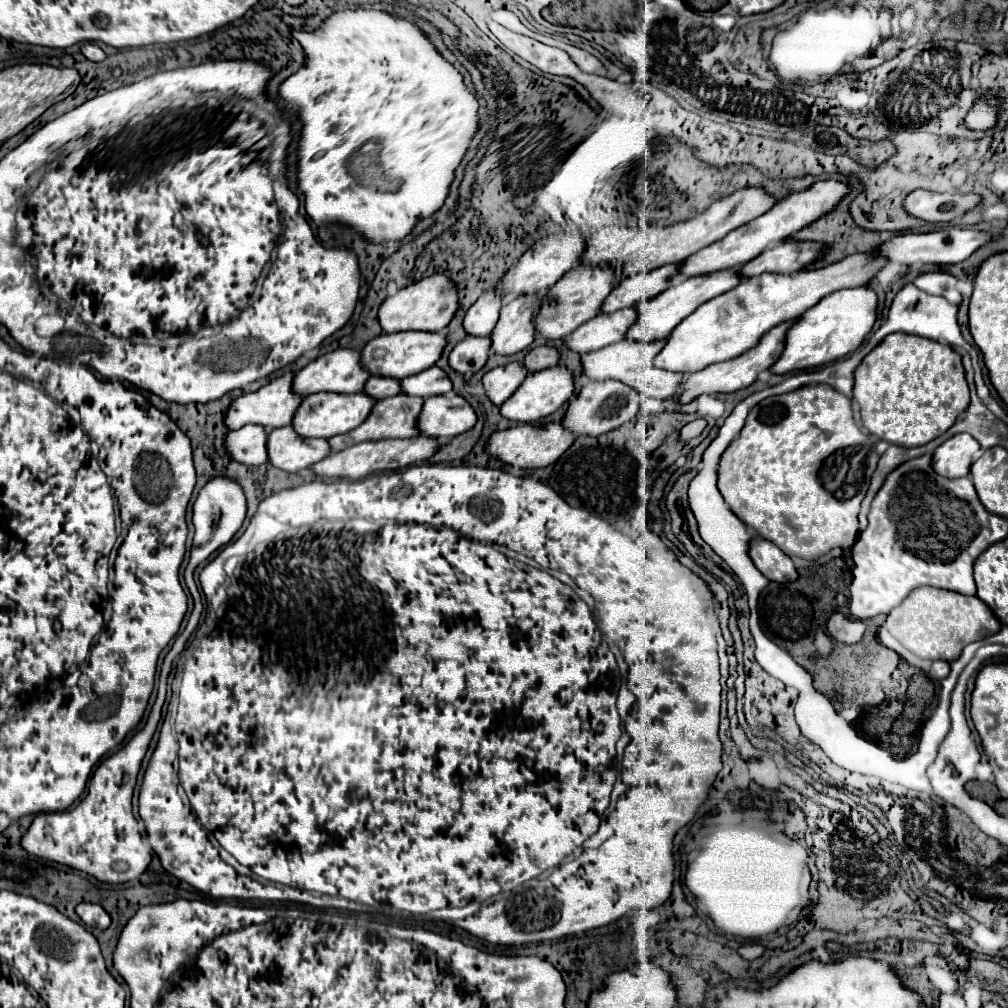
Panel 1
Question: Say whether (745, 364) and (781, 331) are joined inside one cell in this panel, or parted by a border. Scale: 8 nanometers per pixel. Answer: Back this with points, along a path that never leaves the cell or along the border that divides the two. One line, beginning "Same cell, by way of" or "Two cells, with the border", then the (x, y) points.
Same cell, by way of (764, 352)

